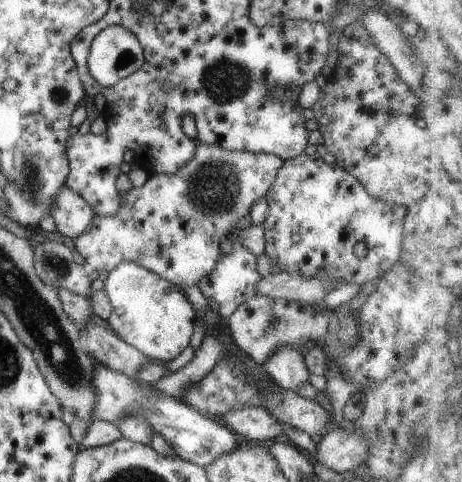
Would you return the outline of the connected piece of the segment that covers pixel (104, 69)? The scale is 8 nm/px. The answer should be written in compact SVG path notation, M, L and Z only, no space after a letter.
M110 25L102 29L92 41L87 60L88 70L95 73L102 86L114 86L124 76L140 70L146 62L143 46L136 35L120 25Z

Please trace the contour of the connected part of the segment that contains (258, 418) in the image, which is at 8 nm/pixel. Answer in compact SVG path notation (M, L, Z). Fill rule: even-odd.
M248 405L231 409L223 416L226 426L240 436L254 440L254 442L266 442L266 440L280 439L283 434L283 426L279 420L266 411L264 407L249 407Z

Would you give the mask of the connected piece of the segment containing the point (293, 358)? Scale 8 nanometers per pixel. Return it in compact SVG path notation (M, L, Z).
M280 347L262 364L263 370L283 389L297 391L309 382L309 368L304 363L304 354L290 347Z

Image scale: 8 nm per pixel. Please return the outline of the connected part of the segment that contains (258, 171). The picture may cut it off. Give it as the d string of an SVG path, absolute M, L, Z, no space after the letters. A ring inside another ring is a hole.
M200 141L195 148L195 153L192 158L176 172L172 174L168 173L151 173L149 174L147 181L140 187L132 187L128 192L121 192L120 206L117 211L114 211L111 215L99 215L95 214L92 217L91 223L85 228L80 236L77 236L73 242L75 244L75 252L80 260L82 260L91 270L106 270L110 272L113 268L116 268L120 263L124 261L130 261L166 280L169 280L172 284L185 290L192 284L199 284L199 282L206 278L216 266L216 263L220 260L220 242L223 238L231 238L234 234L234 230L237 227L237 223L240 219L249 214L251 206L257 201L266 196L272 181L277 175L278 169L282 166L283 159L272 153L265 152L250 152L250 151L227 151L221 146L211 145Z

